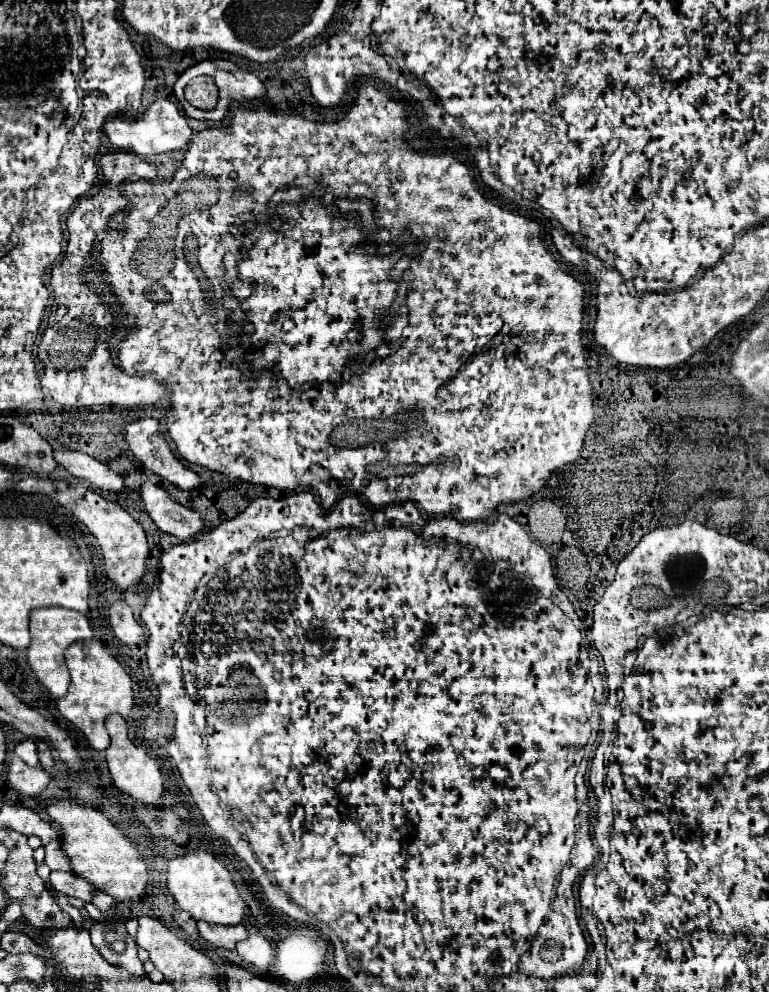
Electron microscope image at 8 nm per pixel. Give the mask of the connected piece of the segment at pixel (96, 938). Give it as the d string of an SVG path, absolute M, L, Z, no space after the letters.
M119 921L95 923L91 929L91 941L95 949L115 967L127 969L131 975L145 975L143 963L137 957L137 943L125 931L125 925Z

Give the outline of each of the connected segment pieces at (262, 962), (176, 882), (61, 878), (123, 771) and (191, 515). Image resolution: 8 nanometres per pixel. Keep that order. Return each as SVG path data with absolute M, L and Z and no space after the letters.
M249 935L247 939L239 941L237 945L237 955L241 957L243 963L255 965L259 969L267 969L269 963L273 961L273 949L269 945L269 941L261 935Z
M197 849L169 861L167 887L175 897L179 909L191 913L195 921L209 921L219 925L241 923L241 895L231 875L211 853Z
M51 871L49 881L57 893L65 893L83 901L91 901L91 895L95 891L95 887L87 879L65 871Z
M109 715L105 719L105 727L111 735L111 745L107 749L107 765L109 765L113 785L145 805L155 805L163 795L163 781L161 781L161 771L159 771L157 763L143 749L139 749L137 745L131 743L131 739L127 735L127 725L121 715Z
M145 481L141 485L141 497L149 517L161 531L187 541L203 529L203 517L197 511L177 503L165 487Z

